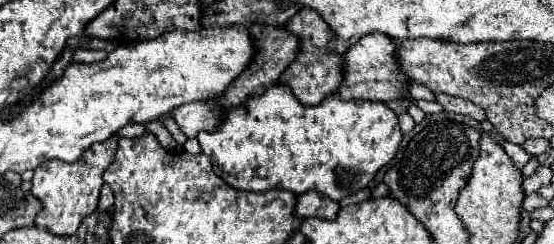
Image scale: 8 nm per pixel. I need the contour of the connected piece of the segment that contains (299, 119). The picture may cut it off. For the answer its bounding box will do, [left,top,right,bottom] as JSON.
[198,84,402,200]

